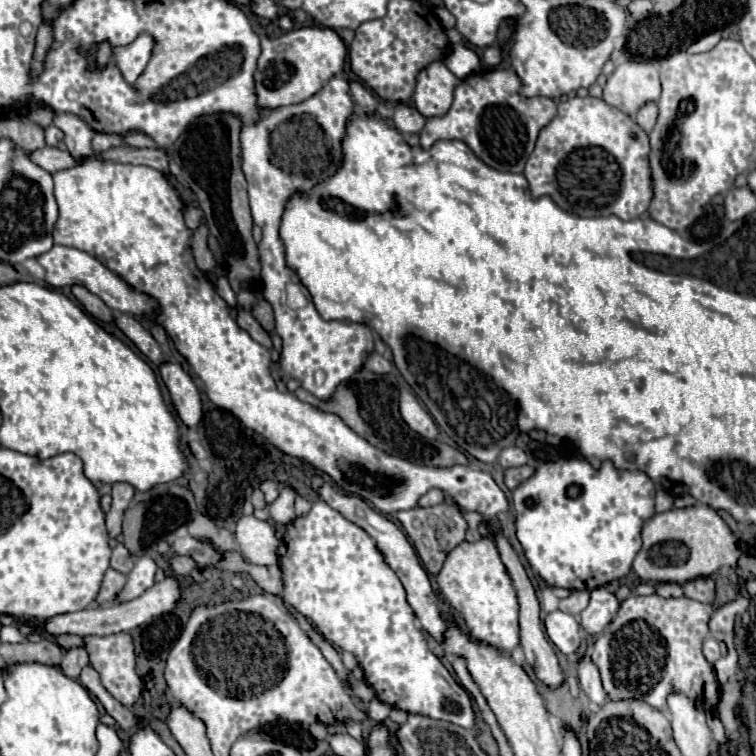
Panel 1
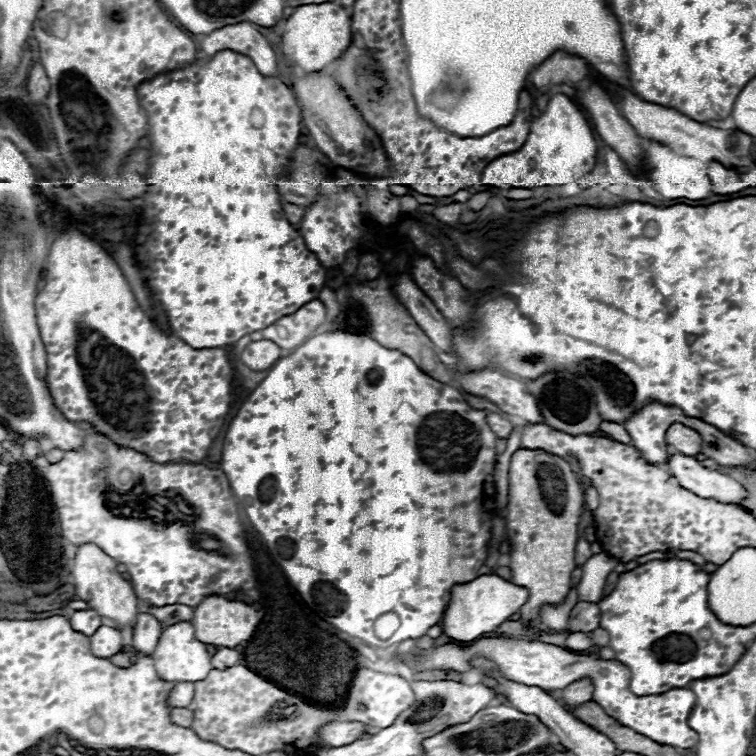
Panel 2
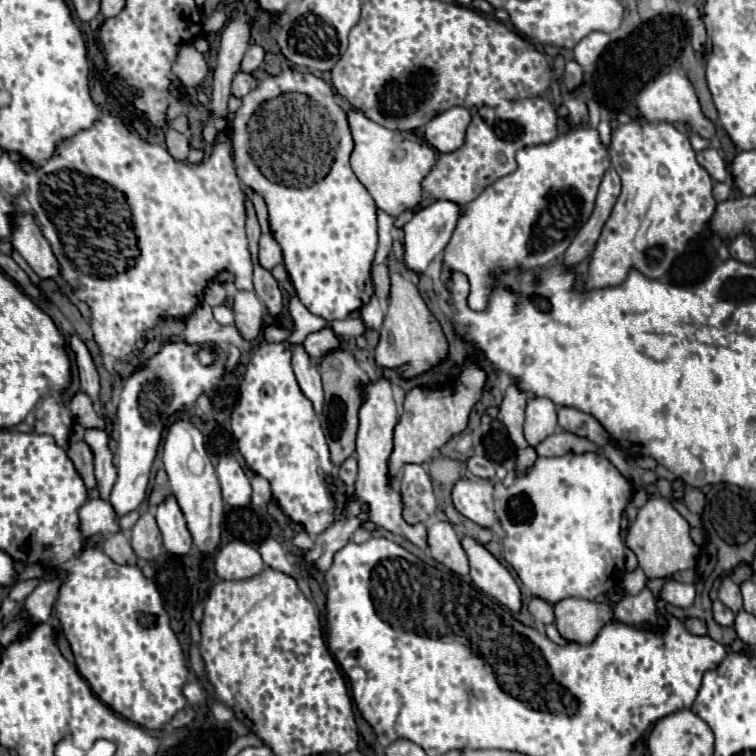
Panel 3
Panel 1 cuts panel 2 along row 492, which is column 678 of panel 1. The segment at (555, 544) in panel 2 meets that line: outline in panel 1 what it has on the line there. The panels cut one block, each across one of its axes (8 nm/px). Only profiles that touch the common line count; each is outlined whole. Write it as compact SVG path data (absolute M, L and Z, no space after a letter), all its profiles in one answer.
M710 506L672 508L656 514L644 524L642 540L644 548L634 558L634 572L648 582L684 584L700 576L710 576L724 566L736 568L740 556L736 534L730 532L726 522Z

